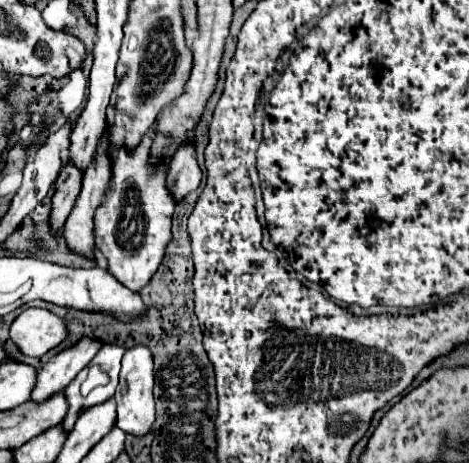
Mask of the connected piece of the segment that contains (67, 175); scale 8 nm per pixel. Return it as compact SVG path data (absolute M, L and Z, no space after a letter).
M67 161L65 167L61 169L57 181L55 181L55 195L53 195L53 211L51 211L51 227L59 229L65 225L65 219L69 217L77 193L81 191L81 179L83 173L73 165L73 161Z

